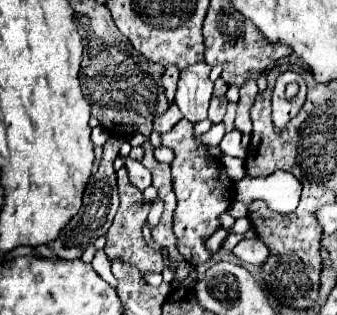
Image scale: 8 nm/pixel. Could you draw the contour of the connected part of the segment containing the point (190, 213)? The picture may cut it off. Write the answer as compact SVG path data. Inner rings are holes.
M181 118L173 126L173 130L169 130L167 134L161 134L161 140L163 140L163 146L169 146L175 152L175 160L171 162L171 172L173 172L173 192L177 196L175 224L173 224L177 250L183 254L183 258L191 266L197 266L211 256L211 252L205 248L205 240L221 226L219 214L225 212L231 204L233 182L227 176L223 162L209 158L205 146L195 142L193 124L189 120Z

